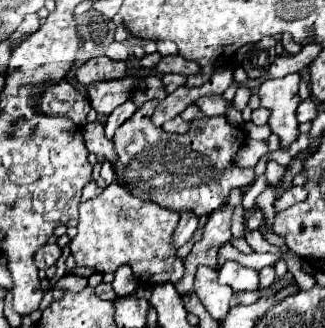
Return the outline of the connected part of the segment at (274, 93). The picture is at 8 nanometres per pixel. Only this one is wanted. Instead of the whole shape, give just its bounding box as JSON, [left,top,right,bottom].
[259,73,299,147]

